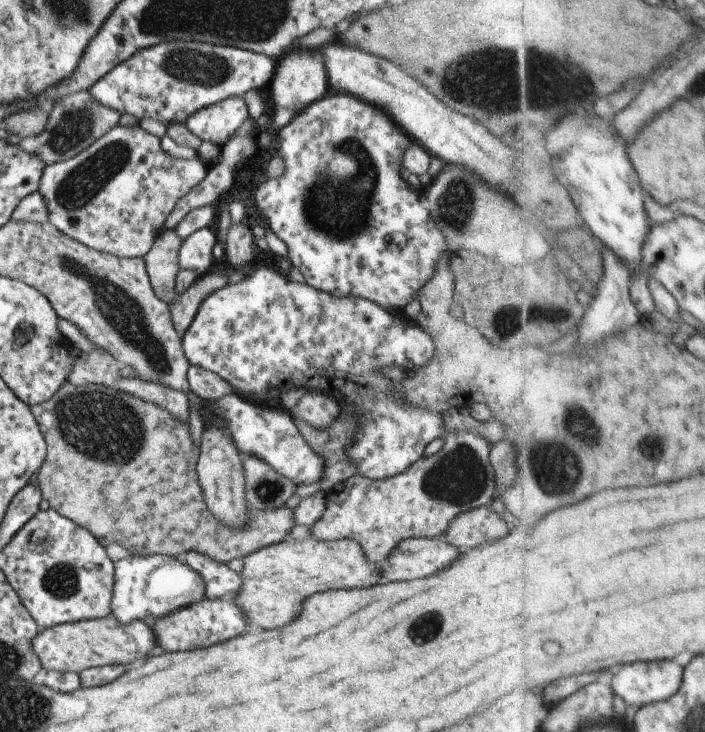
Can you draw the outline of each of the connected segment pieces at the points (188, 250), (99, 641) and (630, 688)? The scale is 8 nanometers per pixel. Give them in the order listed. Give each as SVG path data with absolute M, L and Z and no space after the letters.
M209 227L197 230L183 240L179 250L179 267L181 270L198 271L207 274L214 268L213 246L218 236Z
M114 615L104 618L64 623L41 629L33 638L32 648L41 661L41 668L59 673L80 674L89 668L111 664L130 664L147 654L156 645L151 626L140 619L122 624Z
M662 660L662 662L640 662L640 664L628 664L622 666L612 676L612 687L625 702L629 710L636 708L642 710L650 703L659 703L671 699L682 687L686 675L685 667L676 660Z

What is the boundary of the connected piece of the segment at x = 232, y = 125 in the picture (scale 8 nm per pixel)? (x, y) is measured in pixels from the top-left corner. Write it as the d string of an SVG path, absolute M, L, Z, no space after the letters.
M229 96L198 109L186 120L185 125L200 140L210 140L221 148L248 117L244 98Z

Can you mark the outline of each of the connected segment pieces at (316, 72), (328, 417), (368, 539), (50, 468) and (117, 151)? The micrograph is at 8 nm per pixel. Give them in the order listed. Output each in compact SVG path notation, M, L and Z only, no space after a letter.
M290 49L277 59L275 74L270 80L270 85L276 108L279 106L290 108L293 114L298 114L310 103L327 94L329 82L321 54L312 49Z
M312 391L306 393L296 404L293 415L299 415L313 427L327 427L339 413L338 400L328 393Z
M449 433L443 438L445 444L435 455L422 455L399 475L372 480L356 473L325 493L324 514L309 526L312 538L321 541L353 538L370 562L383 567L387 556L403 540L442 537L451 520L460 513L491 505L497 484L487 440L472 433Z
M64 381L62 386L56 391L56 394L43 403L31 406L31 411L35 416L36 422L39 424L40 432L44 435L47 444L47 455L45 456L40 471L38 472L38 487L41 492L41 498L44 498L49 504L49 508L53 508L62 516L73 520L82 528L89 530L107 550L113 558L122 558L127 555L147 555L160 553L162 555L170 555L180 558L185 562L186 552L198 551L221 563L230 562L234 558L243 558L250 555L251 552L259 551L260 548L270 546L274 543L287 538L287 534L295 526L292 509L285 507L276 507L272 509L258 510L250 506L247 508L248 524L243 529L229 527L225 525L219 518L216 518L211 510L207 507L203 490L199 485L197 475L197 462L199 459L200 448L192 441L190 435L190 425L188 421L179 421L174 415L171 415L164 407L156 403L144 400L143 398L134 396L124 391L105 387L102 385L84 385L74 386L68 381Z
M118 125L72 158L49 164L37 191L47 204L49 223L58 230L100 252L125 259L143 258L164 232L165 221L177 200L204 180L209 166L200 156L181 160L169 155L162 150L160 138L145 132L139 125Z

